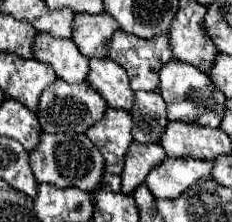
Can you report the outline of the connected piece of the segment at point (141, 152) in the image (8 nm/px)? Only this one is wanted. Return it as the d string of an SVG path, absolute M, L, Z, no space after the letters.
M132 143L126 153L126 165L122 171L122 193L132 195L138 185L144 183L152 167L162 163L166 157L164 149L158 143Z

